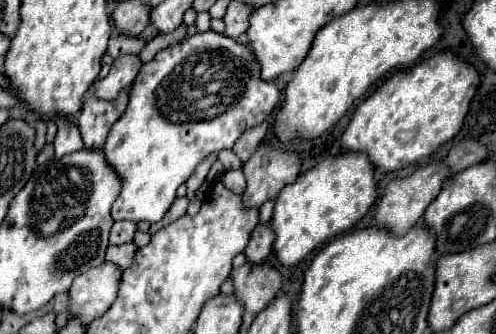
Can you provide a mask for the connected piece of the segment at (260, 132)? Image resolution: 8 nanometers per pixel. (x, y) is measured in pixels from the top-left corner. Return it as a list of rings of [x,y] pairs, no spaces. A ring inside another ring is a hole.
[[[264,120],[260,126],[246,130],[246,132],[242,134],[242,138],[234,144],[234,148],[232,148],[232,150],[234,150],[234,154],[238,156],[242,163],[246,162],[246,158],[256,150],[258,142],[262,142],[262,140],[264,140],[264,136],[266,136],[268,128],[270,128],[270,120]]]

